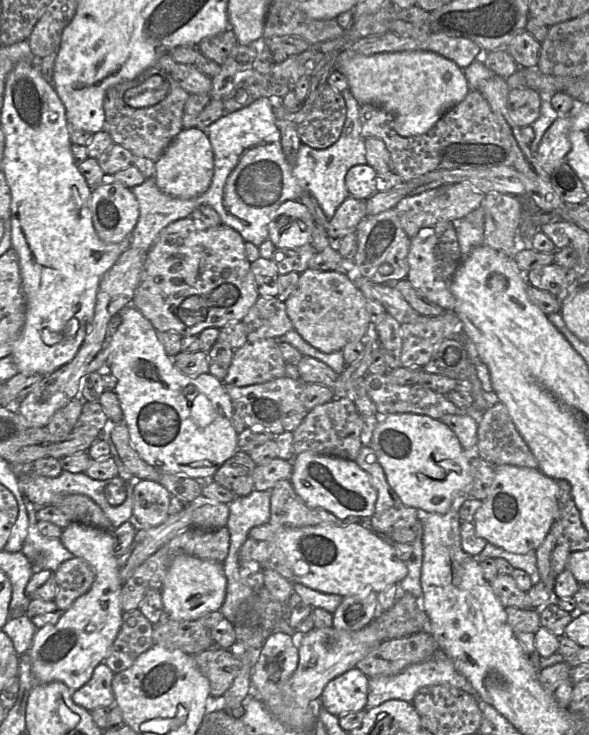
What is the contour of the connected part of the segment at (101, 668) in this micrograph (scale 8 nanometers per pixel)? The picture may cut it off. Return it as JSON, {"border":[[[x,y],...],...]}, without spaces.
{"border":[[[100,663],[93,671],[89,681],[77,690],[72,691],[73,702],[87,711],[114,705],[111,687],[114,672],[105,664]]]}

